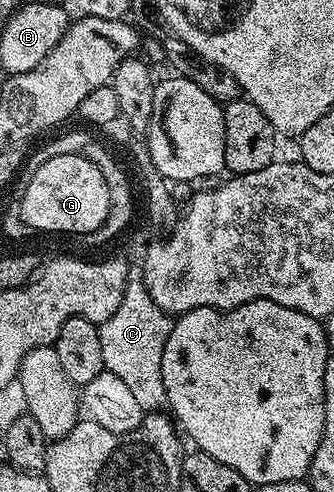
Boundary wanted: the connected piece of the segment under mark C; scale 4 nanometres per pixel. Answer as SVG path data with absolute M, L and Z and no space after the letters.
M130 280L126 283L123 302L115 314L100 326L106 370L115 373L128 384L146 412L154 412L166 406L166 389L160 372L160 360L171 325L171 315L154 303L150 293L146 291L146 283Z

